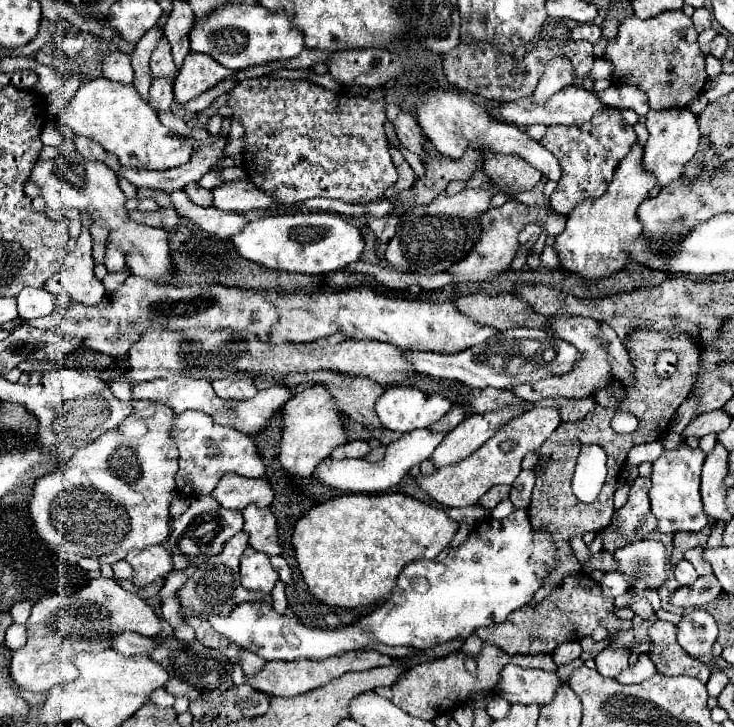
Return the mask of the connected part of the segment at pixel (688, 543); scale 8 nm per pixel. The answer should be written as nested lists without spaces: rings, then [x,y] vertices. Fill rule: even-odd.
[[[709,523],[705,529],[697,531],[697,533],[675,533],[675,539],[673,539],[673,555],[671,555],[671,565],[677,565],[685,551],[691,549],[691,547],[705,547],[707,543],[707,537],[711,535],[711,529],[713,529],[713,523]]]

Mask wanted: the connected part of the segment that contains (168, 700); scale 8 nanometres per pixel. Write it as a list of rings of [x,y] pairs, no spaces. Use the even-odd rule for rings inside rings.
[[[157,689],[157,693],[151,695],[151,701],[153,701],[157,707],[165,709],[165,707],[171,707],[171,705],[175,703],[175,697],[169,695],[165,689]]]

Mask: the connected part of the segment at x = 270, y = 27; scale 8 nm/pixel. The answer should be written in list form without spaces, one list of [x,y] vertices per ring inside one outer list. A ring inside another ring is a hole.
[[[225,5],[223,9],[217,9],[205,21],[201,21],[201,25],[195,25],[189,37],[191,51],[207,53],[215,57],[215,61],[219,61],[223,67],[229,67],[233,71],[275,59],[291,59],[297,57],[303,49],[301,31],[293,27],[291,15],[285,11],[273,13],[269,9],[263,9],[261,5]]]

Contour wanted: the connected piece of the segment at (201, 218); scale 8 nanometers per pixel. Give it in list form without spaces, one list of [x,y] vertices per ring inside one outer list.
[[[181,189],[171,193],[171,201],[181,217],[189,219],[199,229],[203,229],[205,233],[215,235],[219,239],[229,239],[233,233],[237,233],[241,229],[243,223],[247,223],[247,219],[239,213],[221,211],[215,207],[199,207],[199,205],[191,203],[189,197],[185,195],[185,191],[181,191]]]

